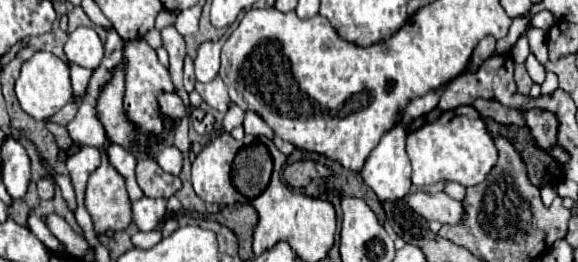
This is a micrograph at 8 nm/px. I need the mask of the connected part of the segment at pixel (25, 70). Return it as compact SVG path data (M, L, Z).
M36 52L21 68L20 78L16 80L16 96L28 116L34 120L48 120L72 98L68 64L50 52Z

